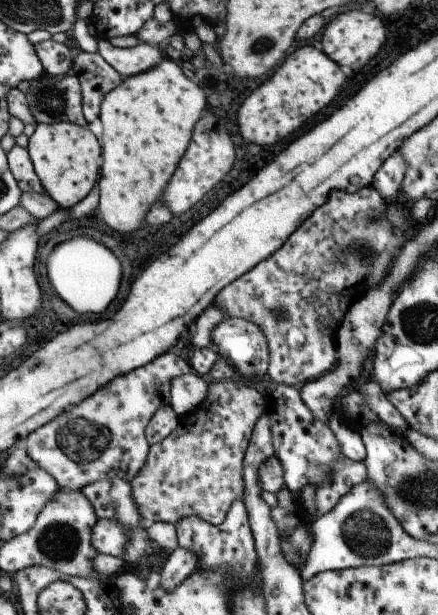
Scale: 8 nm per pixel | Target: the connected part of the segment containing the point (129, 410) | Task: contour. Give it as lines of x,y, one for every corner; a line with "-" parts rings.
164,352
152,358
152,361
145,366
112,378
110,382
106,382
106,386
92,392
90,398
84,398
80,404
72,406
70,410
64,410
58,418
34,430
34,434
26,436
28,458
36,464
38,469
44,470
59,488
81,491
84,486
95,481
110,480
110,478
131,481
140,472
149,450
143,434
146,424
158,408
166,405
165,394
160,394
160,390
152,382
169,384
172,378
182,376
186,372
191,372
188,363
172,352

